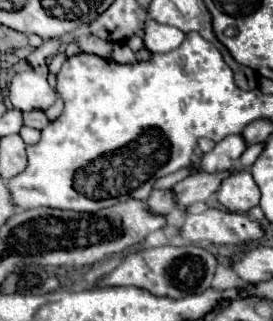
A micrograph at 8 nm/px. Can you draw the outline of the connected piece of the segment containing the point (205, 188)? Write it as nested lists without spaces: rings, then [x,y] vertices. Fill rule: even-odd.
[[[226,169],[220,173],[206,173],[206,171],[196,171],[194,175],[186,177],[184,181],[174,185],[174,191],[178,191],[178,207],[190,207],[198,201],[206,201],[214,191],[218,191],[220,183],[230,177],[238,169]]]

